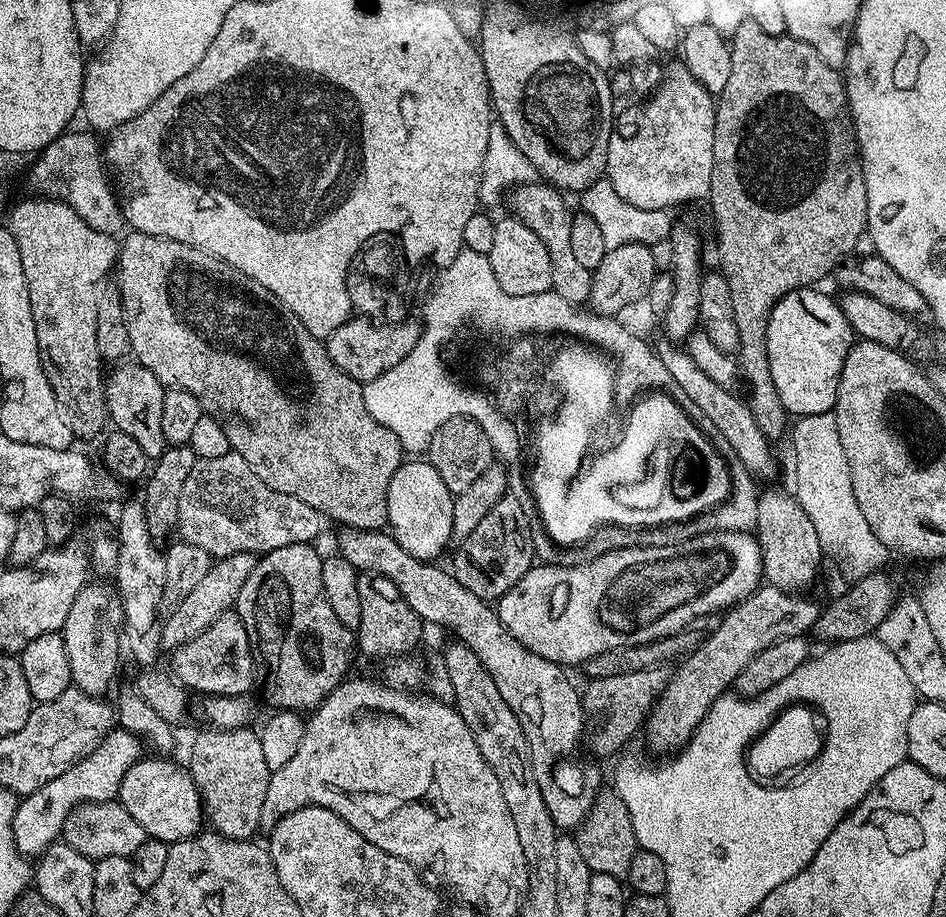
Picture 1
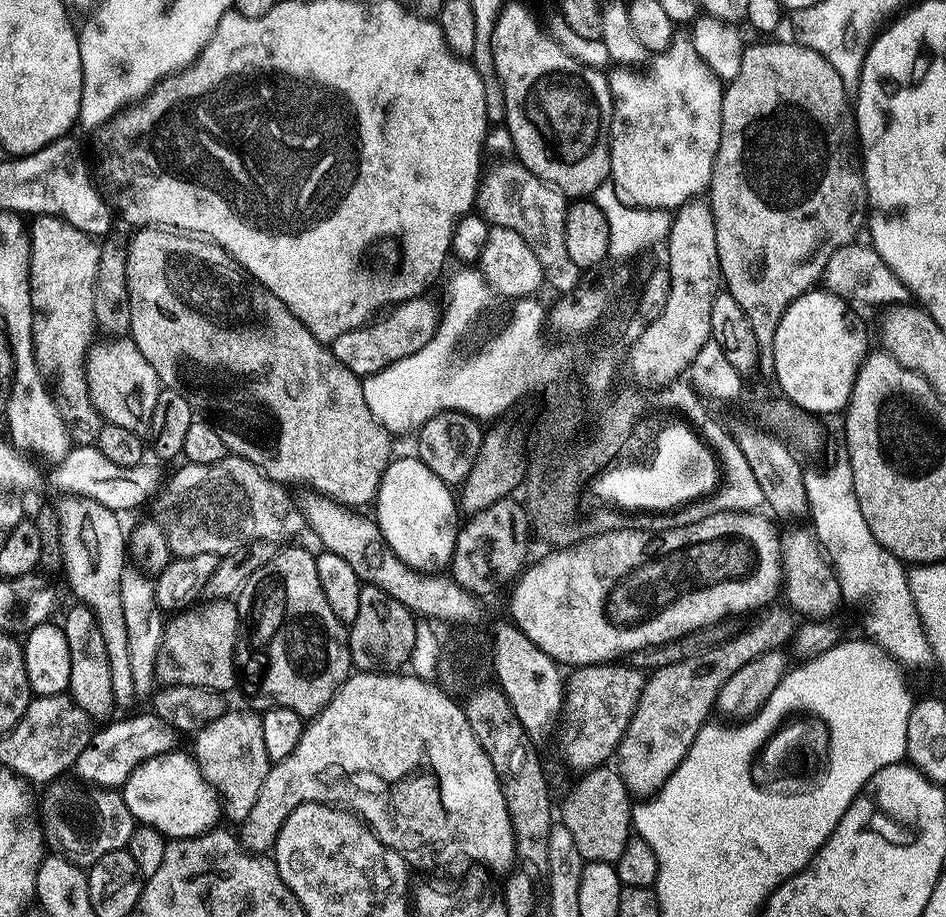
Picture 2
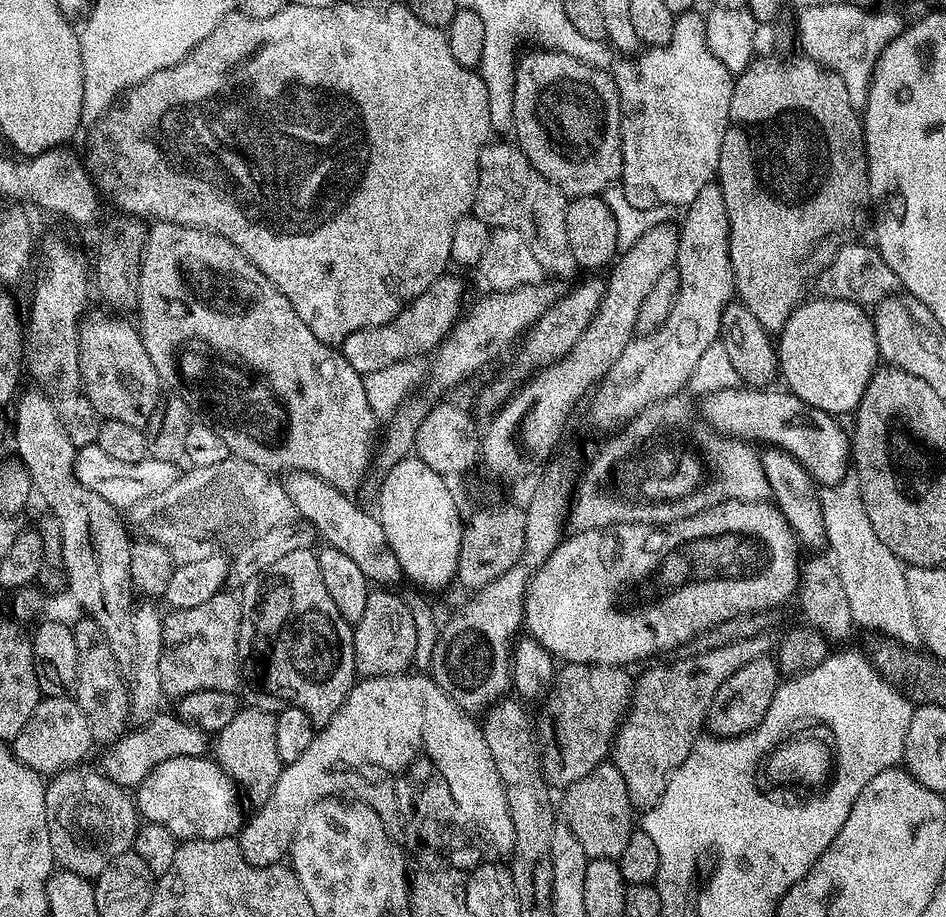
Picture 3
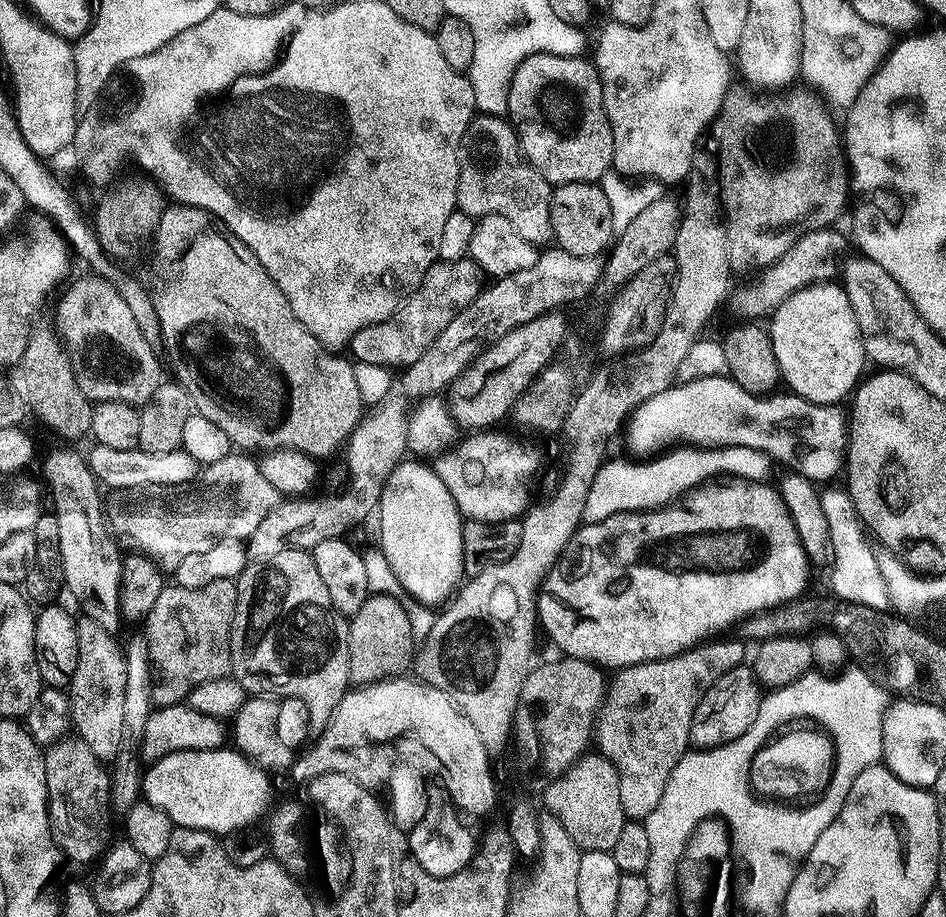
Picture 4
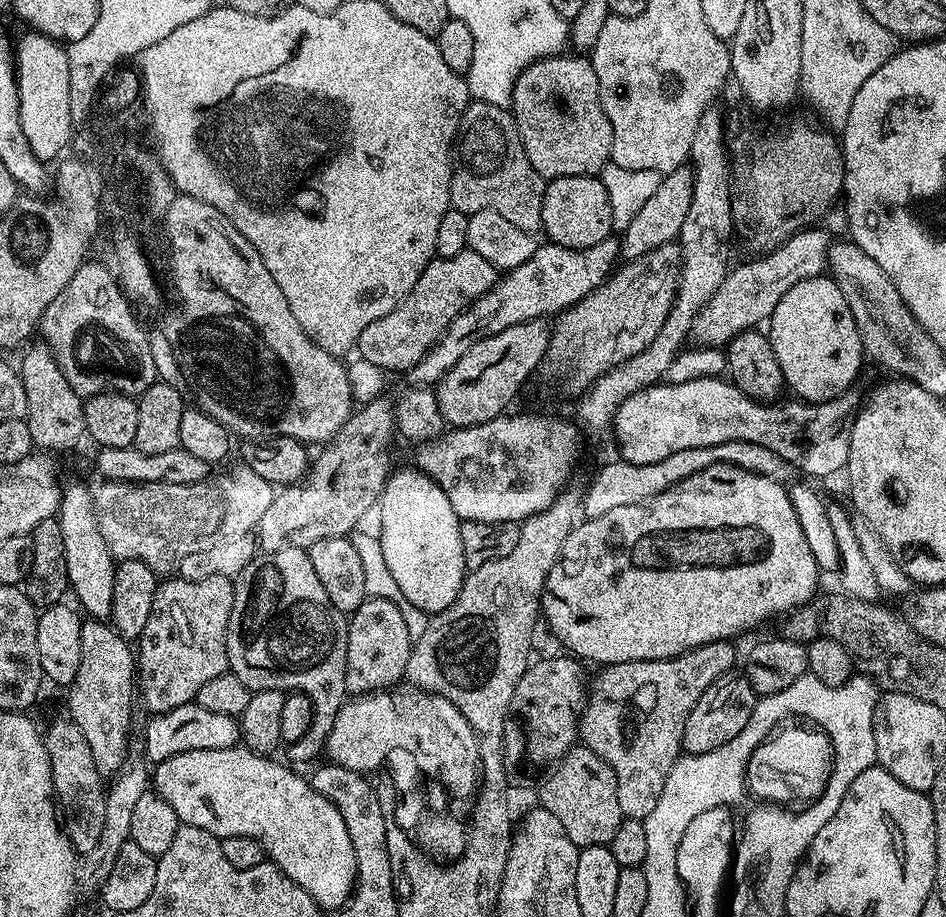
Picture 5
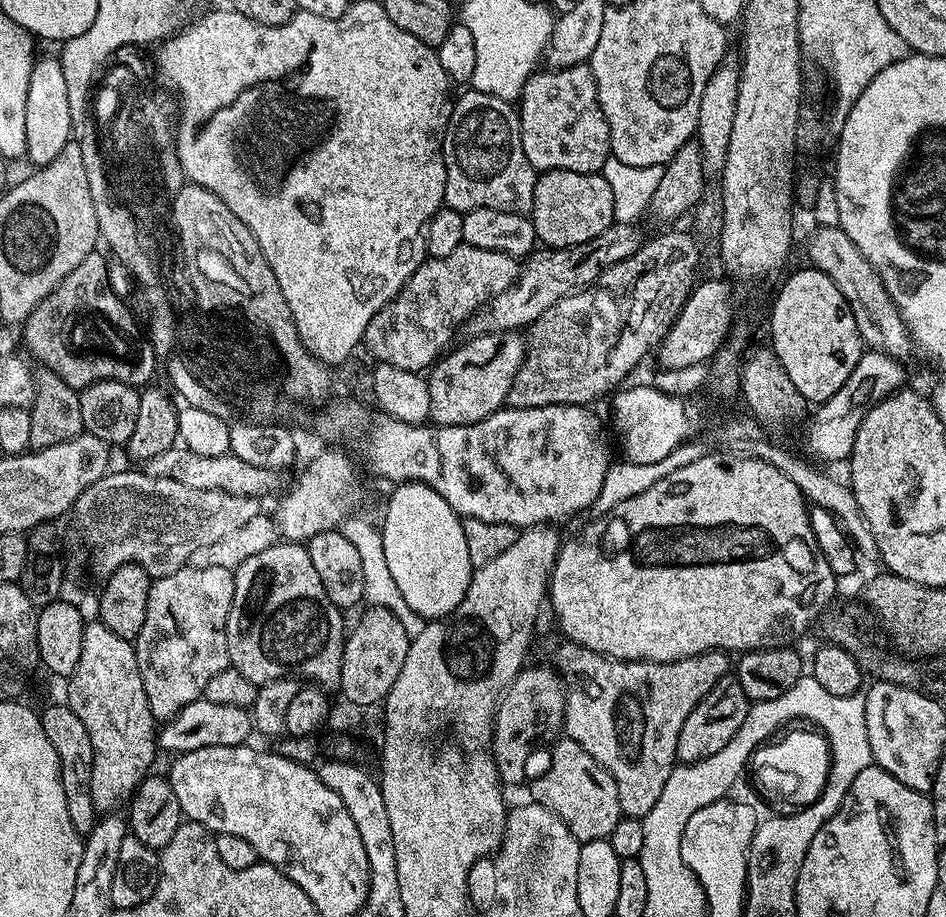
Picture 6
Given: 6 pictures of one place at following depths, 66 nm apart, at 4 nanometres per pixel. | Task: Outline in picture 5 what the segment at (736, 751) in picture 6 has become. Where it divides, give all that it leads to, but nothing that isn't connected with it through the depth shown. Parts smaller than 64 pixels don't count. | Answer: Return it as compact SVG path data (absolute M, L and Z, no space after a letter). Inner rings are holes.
M805 674L802 678L798 678L798 682L794 682L794 686L786 686L786 690L782 690L778 694L759 697L755 710L750 714L750 722L746 722L742 734L738 734L738 738L730 738L730 742L726 742L726 746L718 746L718 750L710 750L706 754L698 754L697 756L681 755L666 778L666 786L662 790L658 806L654 806L654 810L644 820L646 826L646 858L642 867L646 876L652 874L652 878L666 878L672 872L670 860L674 860L674 858L672 856L664 858L662 852L672 852L676 848L676 842L678 842L682 828L684 828L682 824L686 824L698 812L720 810L720 812L728 814L730 830L748 830L750 828L748 842L750 842L750 848L754 852L754 860L756 862L768 862L768 868L770 868L768 870L770 872L770 892L768 894L776 896L776 892L778 892L778 896L780 896L782 888L788 888L786 880L793 880L796 877L796 869L800 861L807 857L808 847L814 842L814 834L818 834L818 830L822 830L822 826L826 826L826 822L830 822L830 818L834 818L834 810L838 810L850 782L854 782L854 778L858 778L858 774L862 774L862 770L871 768L877 763L876 743L874 742L874 718L876 717L877 699L877 685L863 674L853 675L840 688L826 686L816 676ZM788 712L812 712L814 718L824 722L824 726L828 728L832 738L836 738L838 772L834 772L832 786L830 786L830 792L826 796L822 796L822 794L800 794L796 788L774 786L772 770L752 752L752 746L762 738L766 728L772 726L776 722L776 718L780 718Z

